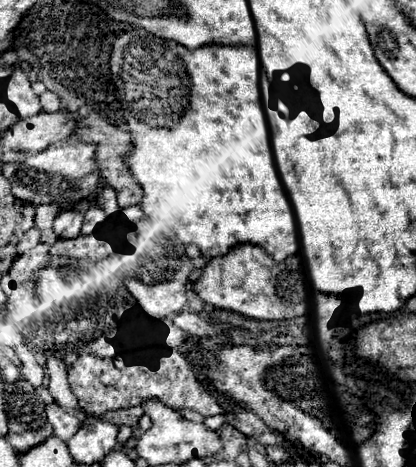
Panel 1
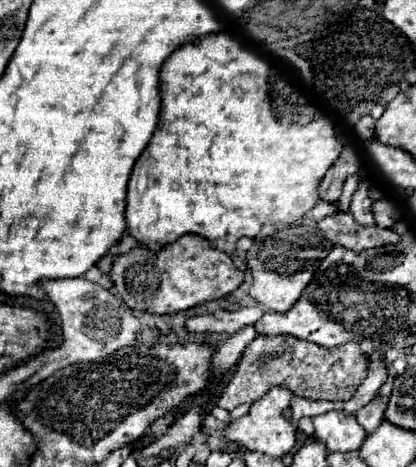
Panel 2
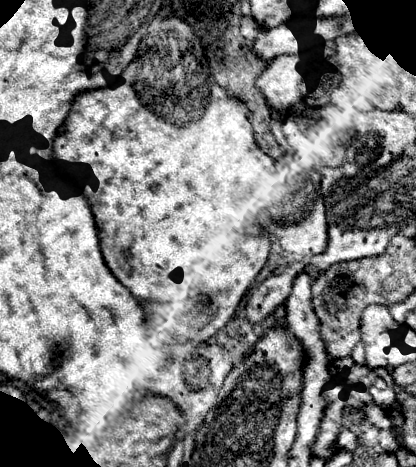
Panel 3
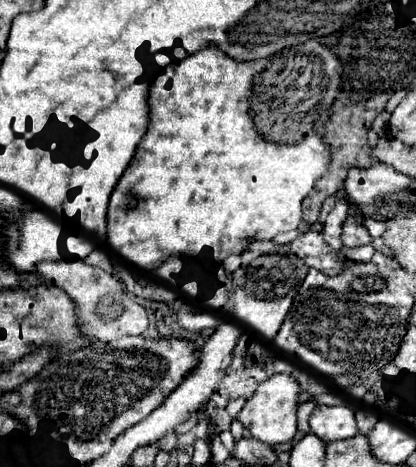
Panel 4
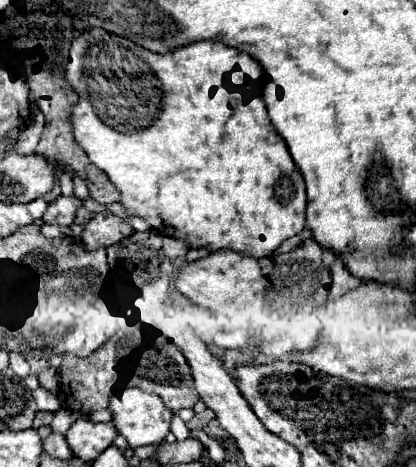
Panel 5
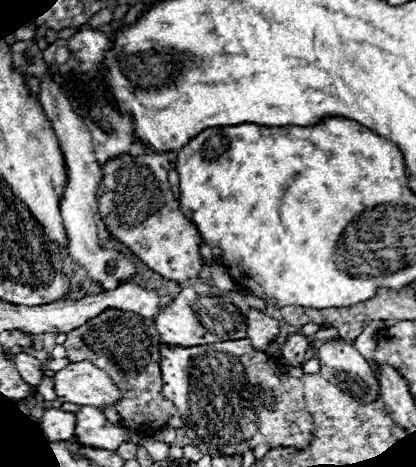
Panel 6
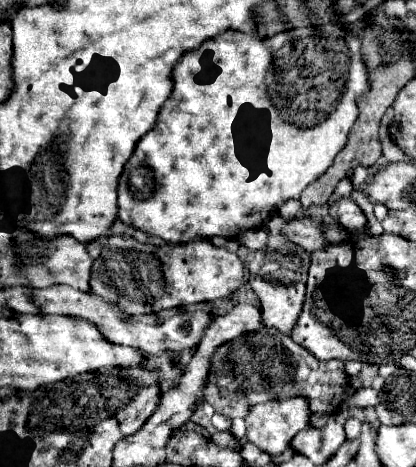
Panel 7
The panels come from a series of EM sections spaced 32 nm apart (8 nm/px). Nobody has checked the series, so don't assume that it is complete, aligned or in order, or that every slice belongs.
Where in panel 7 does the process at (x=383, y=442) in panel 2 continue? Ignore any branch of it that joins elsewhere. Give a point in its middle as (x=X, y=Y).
(x=400, y=449)

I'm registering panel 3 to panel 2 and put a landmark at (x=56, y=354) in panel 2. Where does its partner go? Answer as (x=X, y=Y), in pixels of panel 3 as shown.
(x=185, y=427)

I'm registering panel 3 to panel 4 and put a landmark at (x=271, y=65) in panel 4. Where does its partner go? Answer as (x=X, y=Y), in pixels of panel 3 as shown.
(x=140, y=62)

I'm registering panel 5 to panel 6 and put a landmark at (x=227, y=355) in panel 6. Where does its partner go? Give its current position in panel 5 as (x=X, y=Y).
(x=95, y=277)

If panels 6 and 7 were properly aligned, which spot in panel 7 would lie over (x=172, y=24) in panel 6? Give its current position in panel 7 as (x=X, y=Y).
(x=13, y=152)

